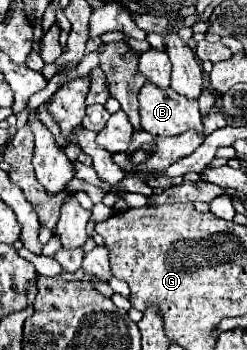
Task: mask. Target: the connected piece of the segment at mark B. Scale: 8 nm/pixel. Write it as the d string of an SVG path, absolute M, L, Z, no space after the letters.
M149 82L139 92L139 114L143 130L157 136L203 130L201 112L195 100L187 100L171 88L161 90Z

